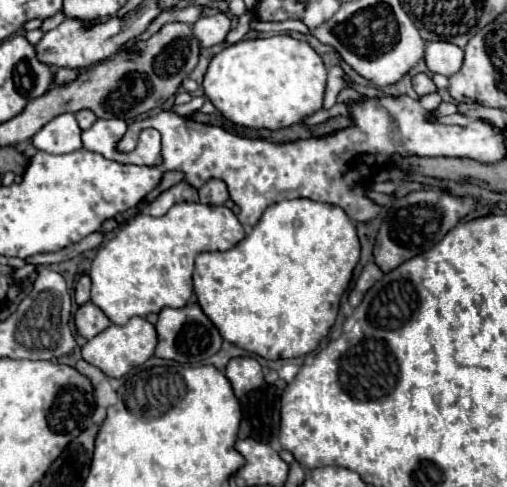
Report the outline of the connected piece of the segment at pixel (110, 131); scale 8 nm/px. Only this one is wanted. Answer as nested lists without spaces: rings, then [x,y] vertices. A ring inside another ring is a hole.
[[[97,119],[87,131],[83,131],[83,147],[103,155],[105,159],[117,163],[133,163],[133,165],[155,165],[153,155],[121,155],[115,149],[115,143],[125,133],[127,123],[117,119]]]

